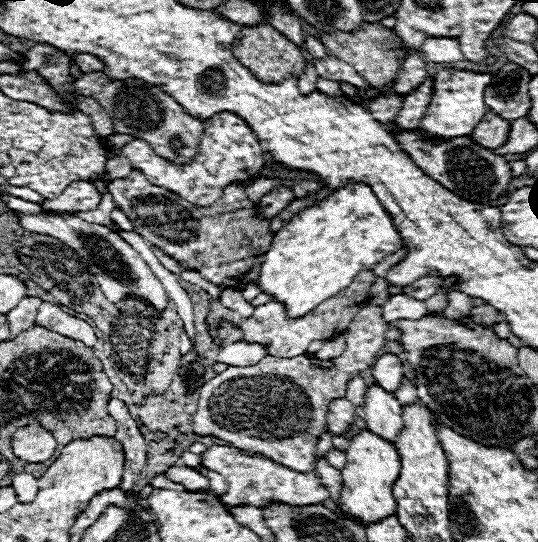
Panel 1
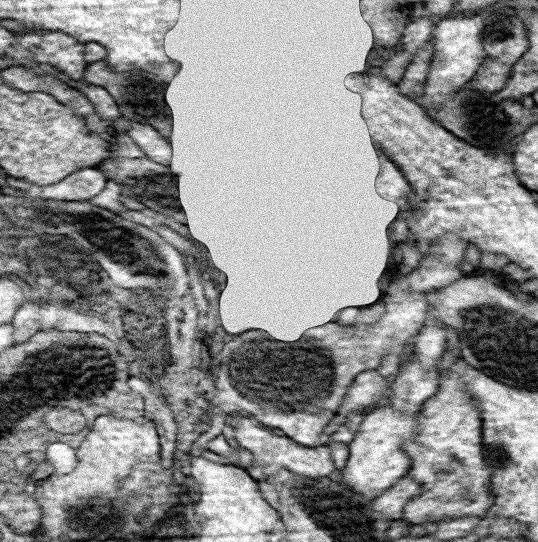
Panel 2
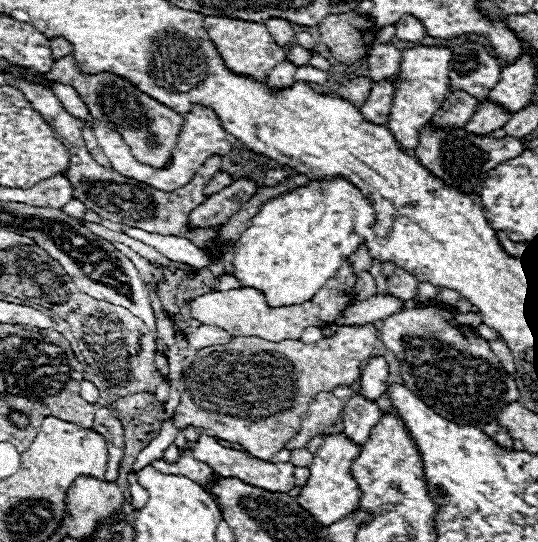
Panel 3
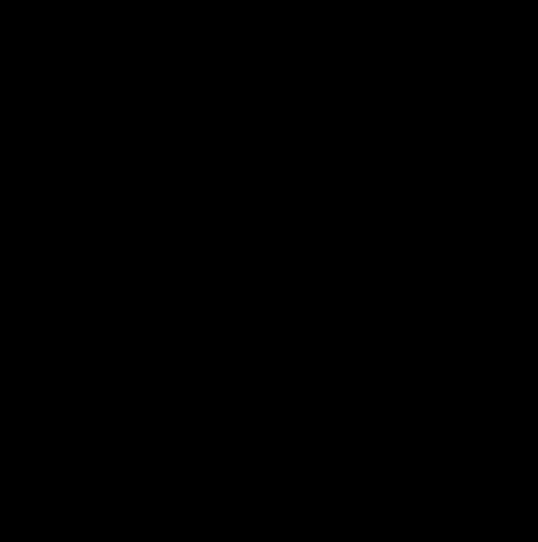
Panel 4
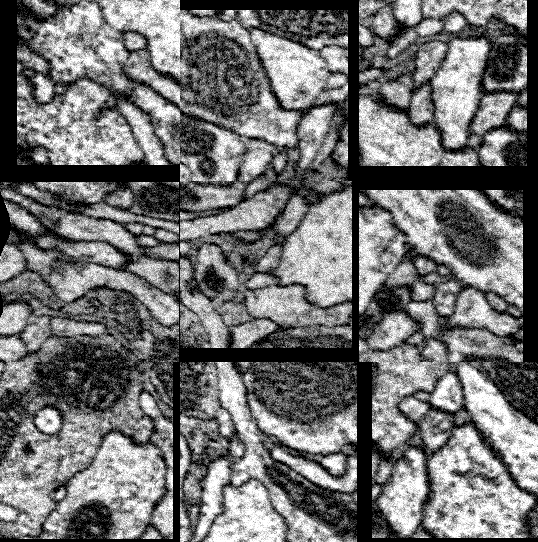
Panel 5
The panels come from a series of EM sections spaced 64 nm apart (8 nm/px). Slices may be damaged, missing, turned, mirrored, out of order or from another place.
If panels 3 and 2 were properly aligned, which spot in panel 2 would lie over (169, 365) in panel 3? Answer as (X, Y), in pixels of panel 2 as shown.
(210, 353)

